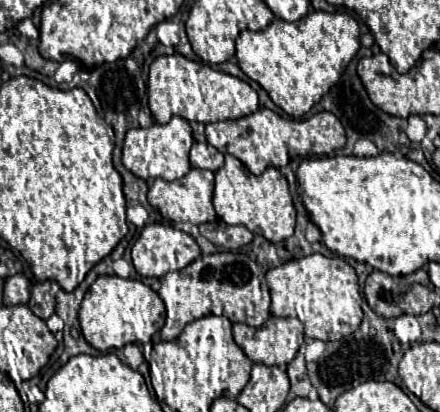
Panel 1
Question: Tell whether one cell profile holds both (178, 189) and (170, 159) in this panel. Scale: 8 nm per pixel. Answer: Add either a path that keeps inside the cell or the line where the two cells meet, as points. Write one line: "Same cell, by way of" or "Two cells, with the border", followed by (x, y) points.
Two cells, with the border (150, 182), (158, 179), (166, 181), (180, 180), (181, 178), (183, 178), (183, 176), (186, 176), (192, 170), (192, 168)

